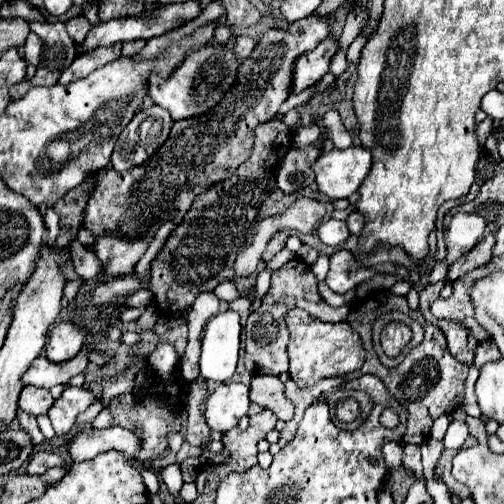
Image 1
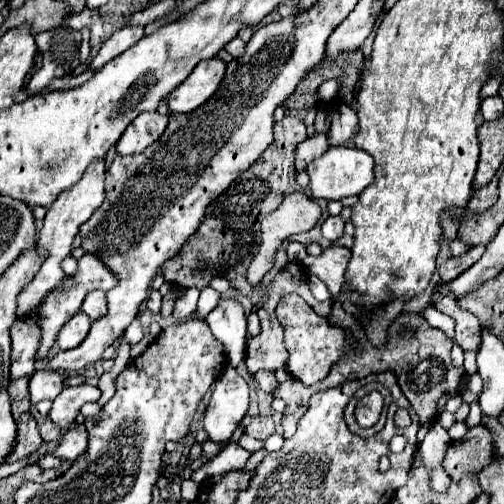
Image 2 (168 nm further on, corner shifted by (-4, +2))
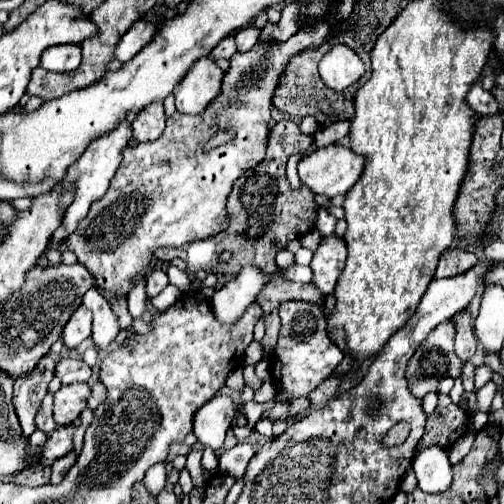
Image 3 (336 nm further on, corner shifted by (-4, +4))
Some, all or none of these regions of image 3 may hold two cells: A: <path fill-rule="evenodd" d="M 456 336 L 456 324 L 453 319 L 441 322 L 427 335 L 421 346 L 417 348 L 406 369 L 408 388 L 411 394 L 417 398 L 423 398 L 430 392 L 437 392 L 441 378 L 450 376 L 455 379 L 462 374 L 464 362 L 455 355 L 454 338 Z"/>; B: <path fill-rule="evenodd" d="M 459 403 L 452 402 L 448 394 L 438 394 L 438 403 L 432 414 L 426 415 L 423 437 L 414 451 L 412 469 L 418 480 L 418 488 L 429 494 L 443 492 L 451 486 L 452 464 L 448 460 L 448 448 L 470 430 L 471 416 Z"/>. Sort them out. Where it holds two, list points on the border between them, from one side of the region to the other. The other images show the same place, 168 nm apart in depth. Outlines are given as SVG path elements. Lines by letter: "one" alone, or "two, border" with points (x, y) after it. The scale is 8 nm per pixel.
A: one
B: two, border (447, 449), (433, 444), (421, 449), (415, 455)

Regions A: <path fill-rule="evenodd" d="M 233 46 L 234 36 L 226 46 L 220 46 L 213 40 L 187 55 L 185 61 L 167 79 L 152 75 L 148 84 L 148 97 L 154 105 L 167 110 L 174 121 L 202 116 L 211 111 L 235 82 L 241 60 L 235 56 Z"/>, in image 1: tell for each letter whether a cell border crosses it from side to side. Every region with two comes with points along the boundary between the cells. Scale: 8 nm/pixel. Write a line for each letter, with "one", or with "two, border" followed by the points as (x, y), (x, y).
A: one

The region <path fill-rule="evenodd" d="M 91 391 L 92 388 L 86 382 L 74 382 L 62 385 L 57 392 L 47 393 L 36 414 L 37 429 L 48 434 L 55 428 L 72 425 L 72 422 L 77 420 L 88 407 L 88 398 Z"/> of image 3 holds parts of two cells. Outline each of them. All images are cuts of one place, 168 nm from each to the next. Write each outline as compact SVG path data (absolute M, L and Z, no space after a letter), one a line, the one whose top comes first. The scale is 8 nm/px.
M86 382L62 385L54 392L53 419L58 427L72 425L88 407L92 388Z
M47 393L45 399L41 403L41 407L38 408L36 414L36 425L38 430L42 430L47 434L58 428L56 422L53 419L53 407L54 407L54 393Z

